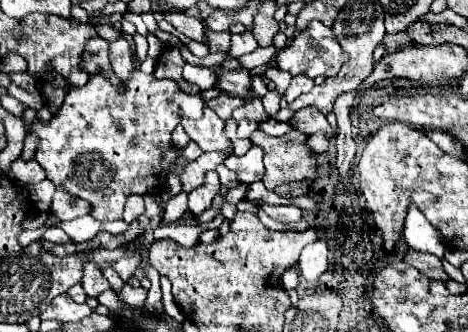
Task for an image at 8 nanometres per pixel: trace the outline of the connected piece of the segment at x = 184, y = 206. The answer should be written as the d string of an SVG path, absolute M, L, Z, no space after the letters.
M181 191L175 197L172 197L166 206L163 220L159 226L164 226L167 224L175 224L180 220L185 211L188 209L188 194Z

